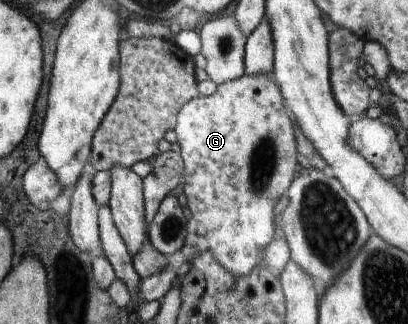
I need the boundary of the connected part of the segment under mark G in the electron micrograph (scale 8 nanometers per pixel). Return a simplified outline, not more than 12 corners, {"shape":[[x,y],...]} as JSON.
{"shape":[[272,75],[181,106],[182,252],[263,266],[297,170]]}

